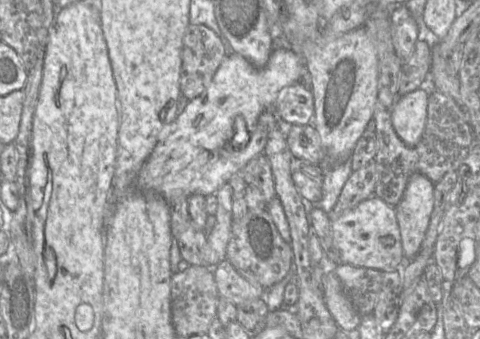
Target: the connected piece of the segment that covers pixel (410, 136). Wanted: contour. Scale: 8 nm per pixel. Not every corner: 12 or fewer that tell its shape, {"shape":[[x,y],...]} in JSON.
{"shape":[[431,83],[398,98],[392,124],[408,146],[424,132]]}

